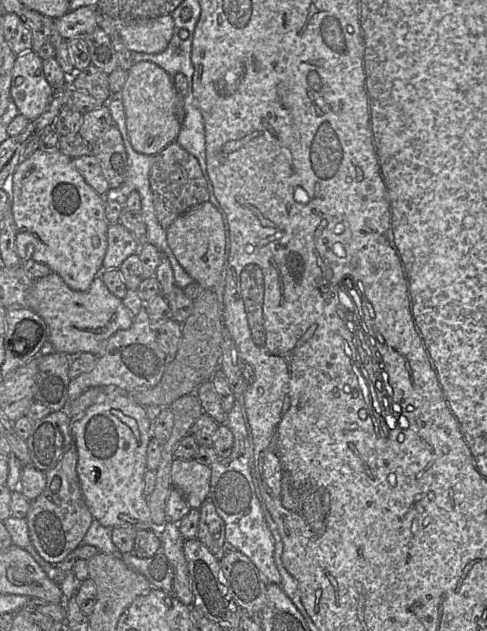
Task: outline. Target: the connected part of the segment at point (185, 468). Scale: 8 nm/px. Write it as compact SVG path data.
M175 458L172 463L172 484L184 495L192 509L200 509L202 503L209 497L210 479L210 466L196 459Z

